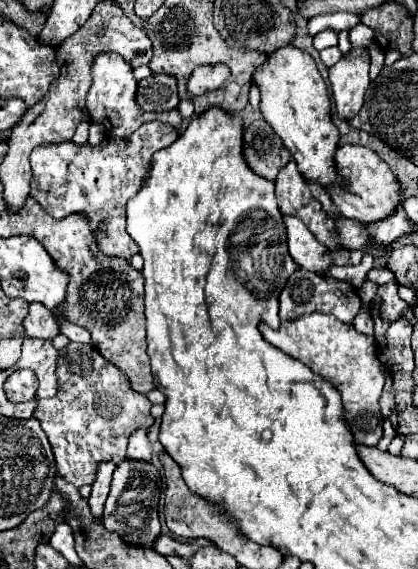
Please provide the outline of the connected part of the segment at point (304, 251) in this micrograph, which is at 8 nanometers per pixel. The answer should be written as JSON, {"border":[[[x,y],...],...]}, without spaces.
{"border":[[[284,215],[284,225],[288,233],[288,249],[298,267],[314,273],[324,273],[332,265],[330,251],[316,241],[310,229],[292,215]]]}

